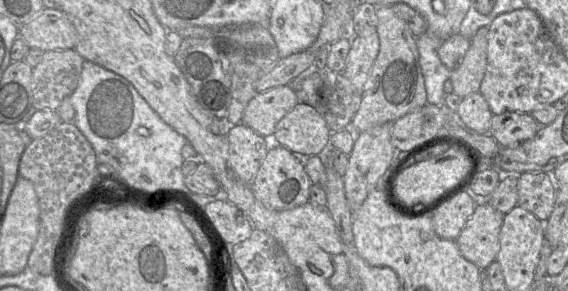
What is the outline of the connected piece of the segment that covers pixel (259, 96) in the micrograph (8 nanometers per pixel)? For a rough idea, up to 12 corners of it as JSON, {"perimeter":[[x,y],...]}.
{"perimeter":[[291,85],[257,93],[242,123],[262,136],[299,103]]}

